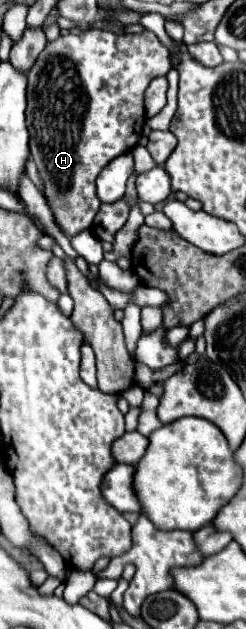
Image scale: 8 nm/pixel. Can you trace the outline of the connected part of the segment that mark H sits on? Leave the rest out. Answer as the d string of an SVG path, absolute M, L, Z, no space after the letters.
M98 28L84 34L70 32L60 36L56 42L48 42L44 52L38 56L28 74L26 124L30 132L30 156L38 166L44 196L54 214L54 222L68 238L92 226L92 220L100 208L94 180L110 160L130 152L130 148L138 144L146 120L144 92L154 78L166 76L170 68L168 48L148 30L128 36Z

